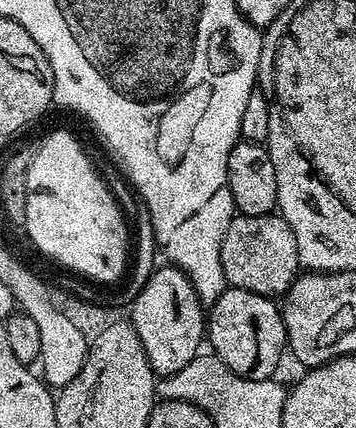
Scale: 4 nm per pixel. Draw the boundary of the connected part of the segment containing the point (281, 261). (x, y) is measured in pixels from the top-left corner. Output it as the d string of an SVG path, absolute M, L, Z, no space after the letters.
M277 213L264 216L238 214L224 232L224 244L220 244L220 264L224 268L227 287L256 292L265 298L277 299L285 295L300 273L300 251L292 228Z

